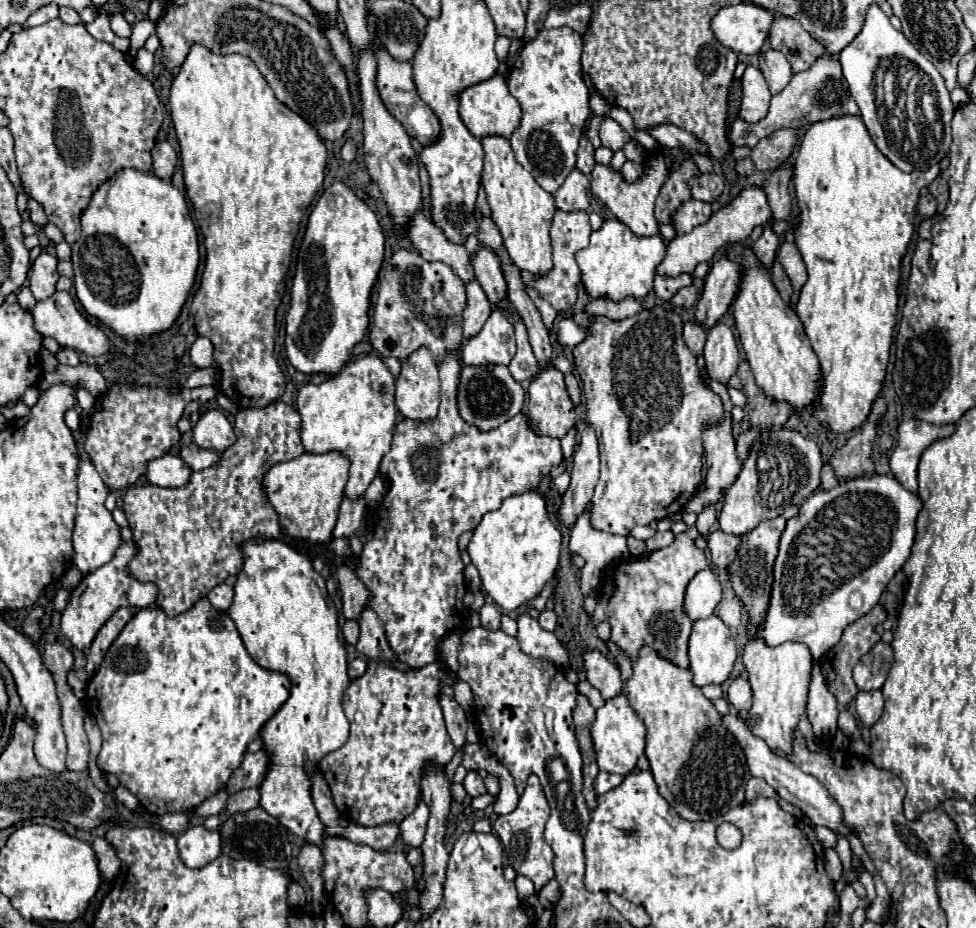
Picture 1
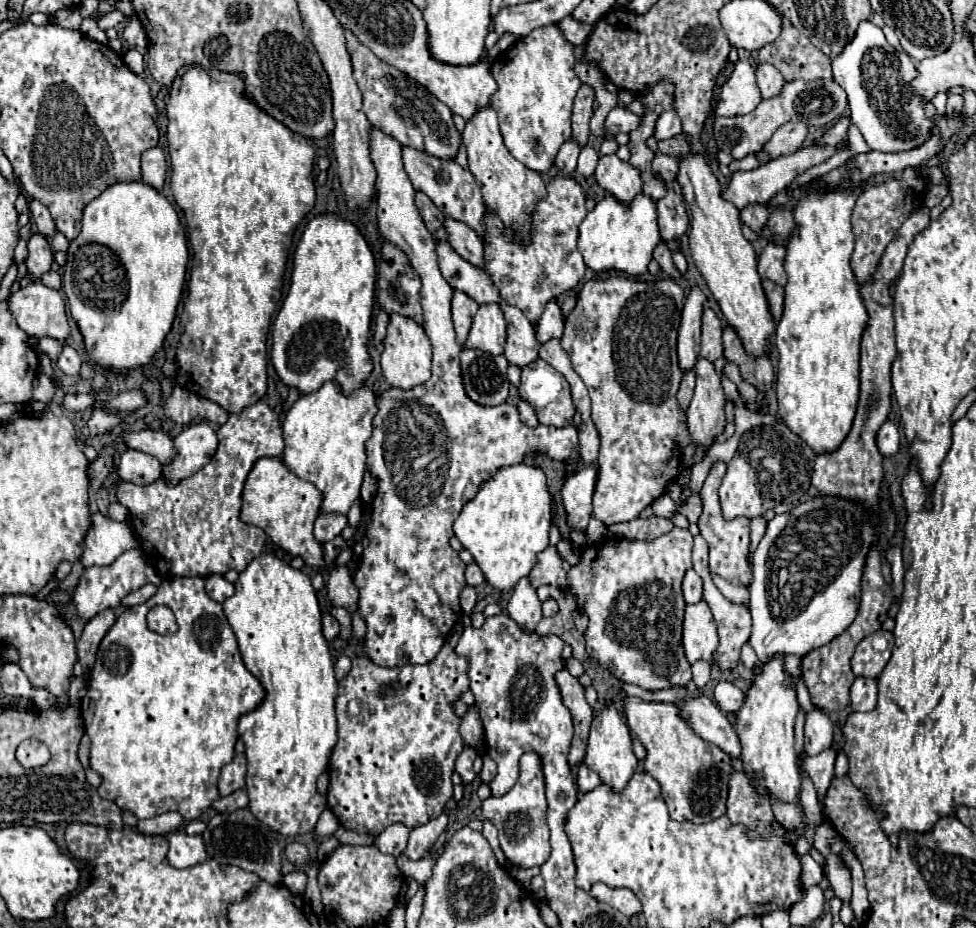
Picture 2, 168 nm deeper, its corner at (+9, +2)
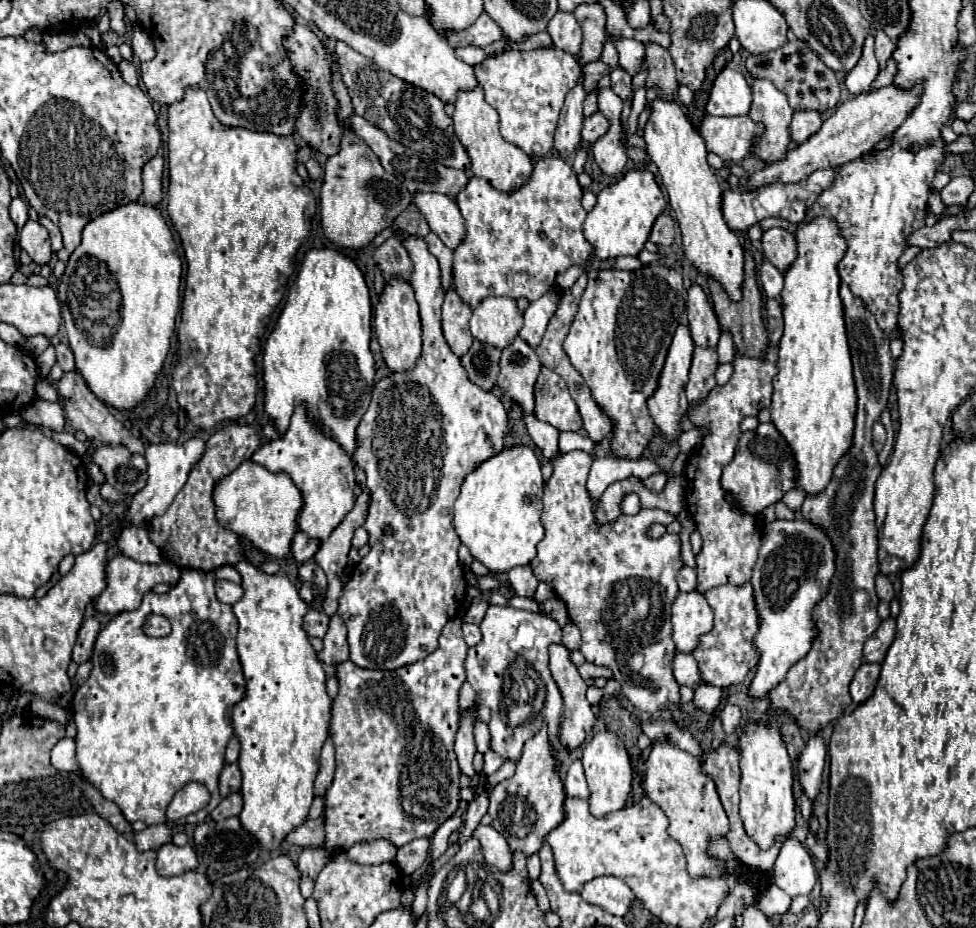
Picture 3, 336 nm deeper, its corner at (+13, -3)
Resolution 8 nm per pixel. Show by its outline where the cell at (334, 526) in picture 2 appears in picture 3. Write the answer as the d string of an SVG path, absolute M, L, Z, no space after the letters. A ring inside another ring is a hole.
M297 532L293 538L293 546L291 546L293 548L293 560L297 560L297 562L311 560L317 554L319 546L321 546L321 540L315 540L315 538L307 536L305 532Z

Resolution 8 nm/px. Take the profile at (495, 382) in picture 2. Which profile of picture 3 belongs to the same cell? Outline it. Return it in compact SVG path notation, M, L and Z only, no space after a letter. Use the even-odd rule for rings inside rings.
M475 340L473 346L467 350L467 354L461 358L461 364L475 386L483 388L485 392L491 392L497 386L499 356L501 350Z

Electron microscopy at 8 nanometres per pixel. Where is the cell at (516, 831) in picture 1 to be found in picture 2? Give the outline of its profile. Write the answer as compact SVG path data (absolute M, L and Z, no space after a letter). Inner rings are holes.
M533 751L523 753L521 773L517 783L501 797L491 795L483 801L481 813L499 829L499 841L505 857L517 867L535 867L549 857L549 827L545 821L547 799L545 799L545 779L541 769L541 759Z

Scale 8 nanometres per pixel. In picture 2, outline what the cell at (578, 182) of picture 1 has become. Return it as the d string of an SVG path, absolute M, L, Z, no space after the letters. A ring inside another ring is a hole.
M569 139L567 143L563 143L563 147L559 149L559 153L557 153L557 157L555 157L557 169L559 169L561 173L573 173L575 167L577 167L579 151L581 151L581 147L579 147L573 139Z

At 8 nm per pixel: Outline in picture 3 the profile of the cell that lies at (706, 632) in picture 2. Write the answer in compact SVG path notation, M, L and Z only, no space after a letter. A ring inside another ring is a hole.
M679 594L673 604L673 640L679 652L691 654L699 646L699 638L713 630L713 612L703 594Z

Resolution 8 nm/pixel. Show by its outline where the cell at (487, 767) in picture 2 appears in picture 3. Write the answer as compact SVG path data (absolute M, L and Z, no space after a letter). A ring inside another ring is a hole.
M485 752L485 766L483 766L483 774L491 776L499 770L499 766L503 764L503 760L499 760L499 756L495 756L495 752Z

